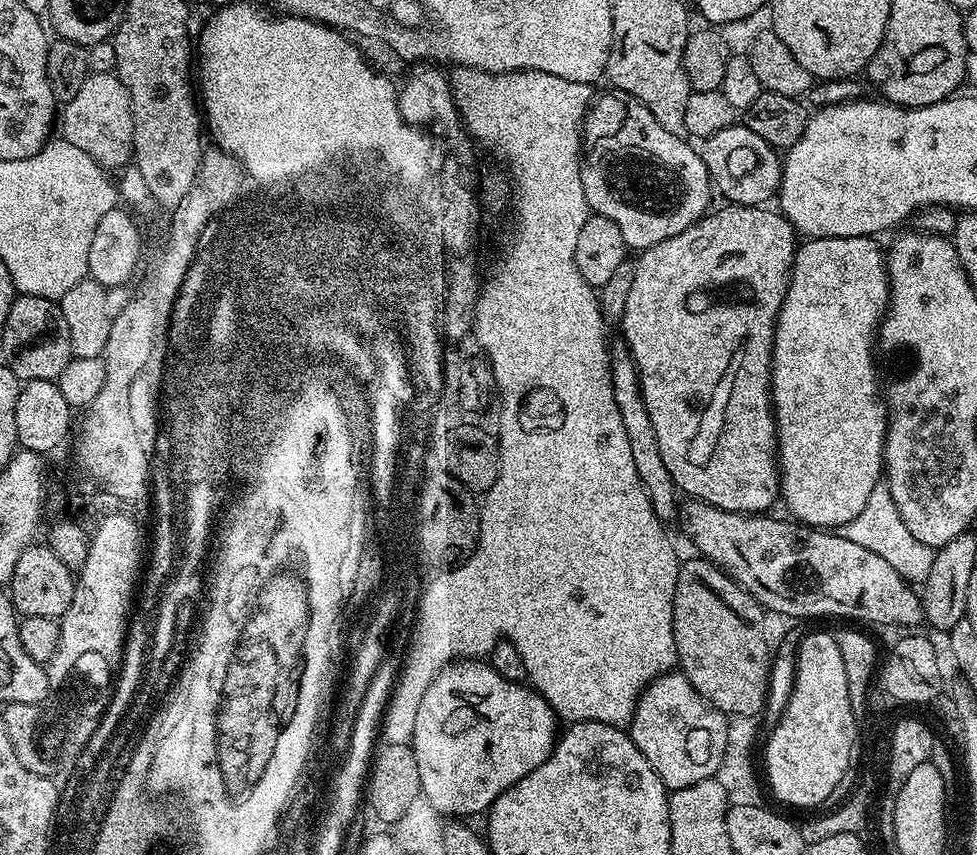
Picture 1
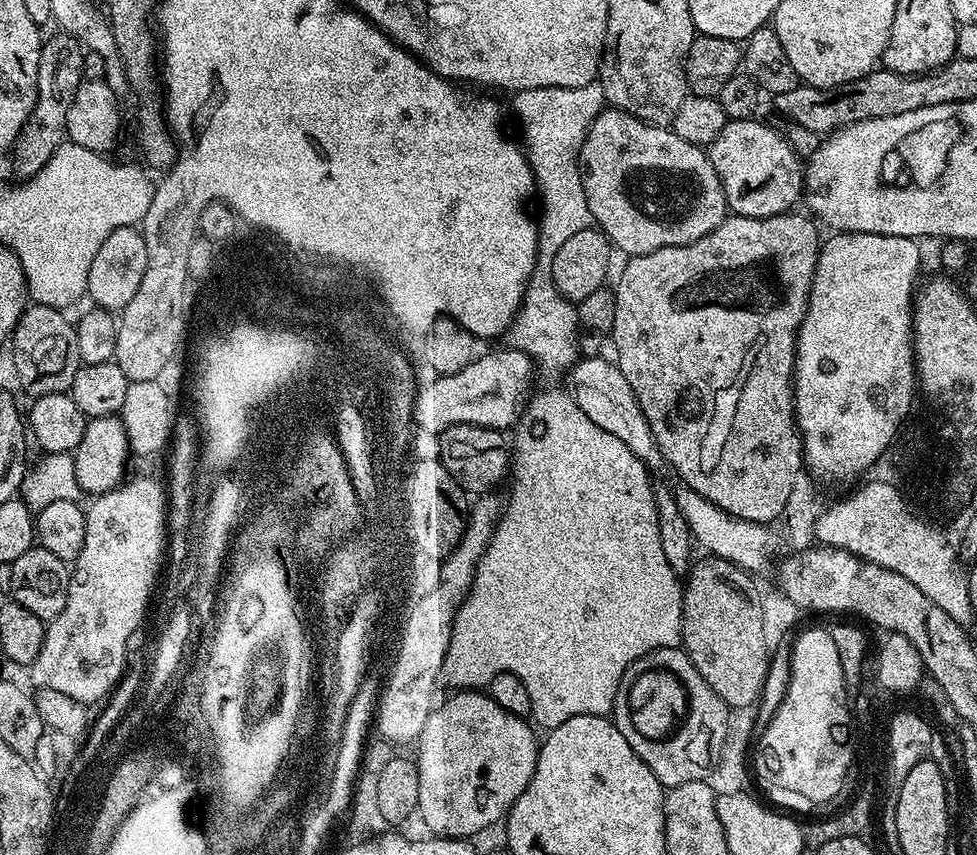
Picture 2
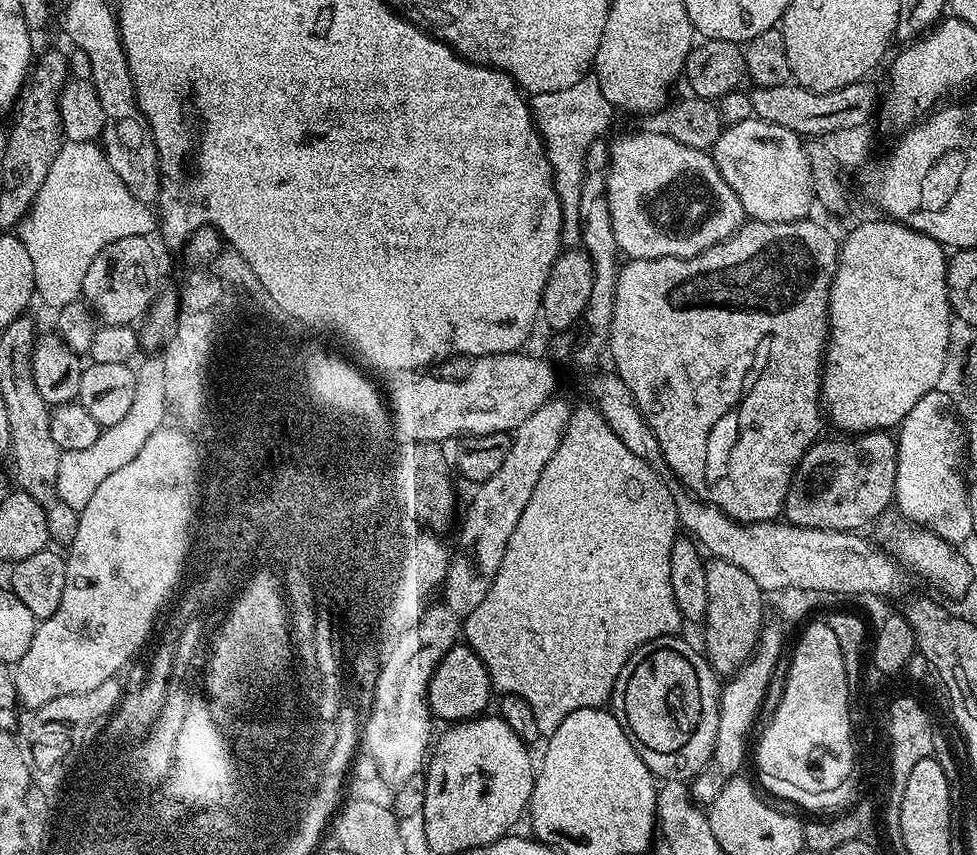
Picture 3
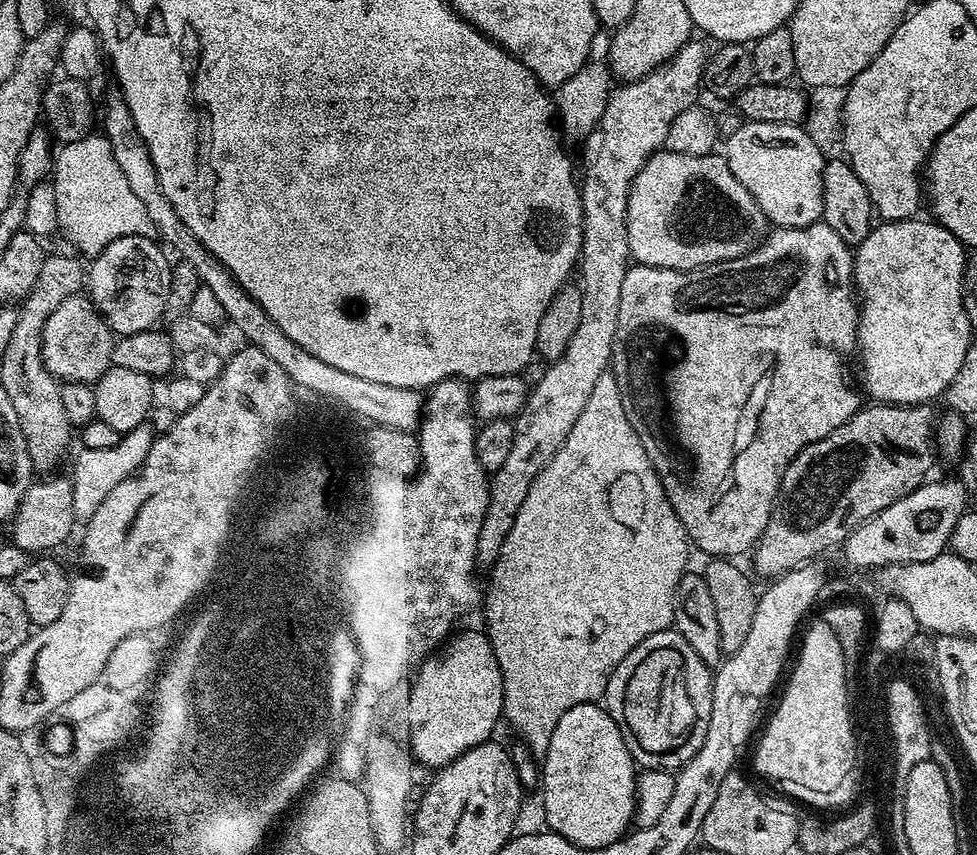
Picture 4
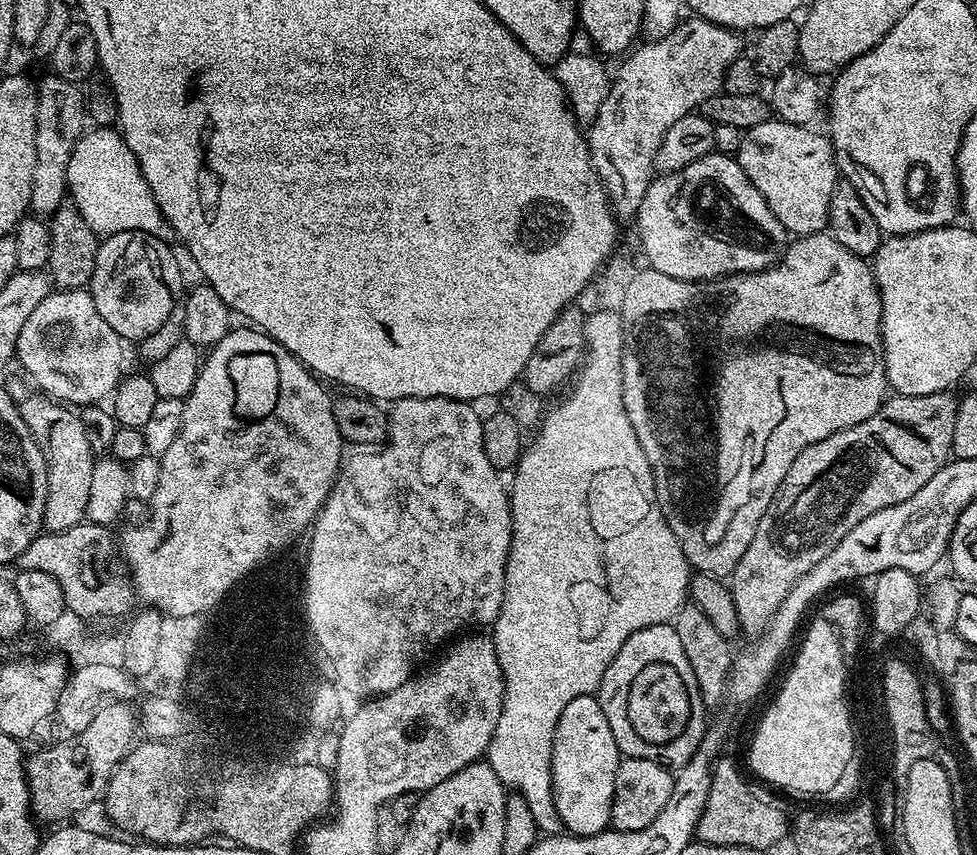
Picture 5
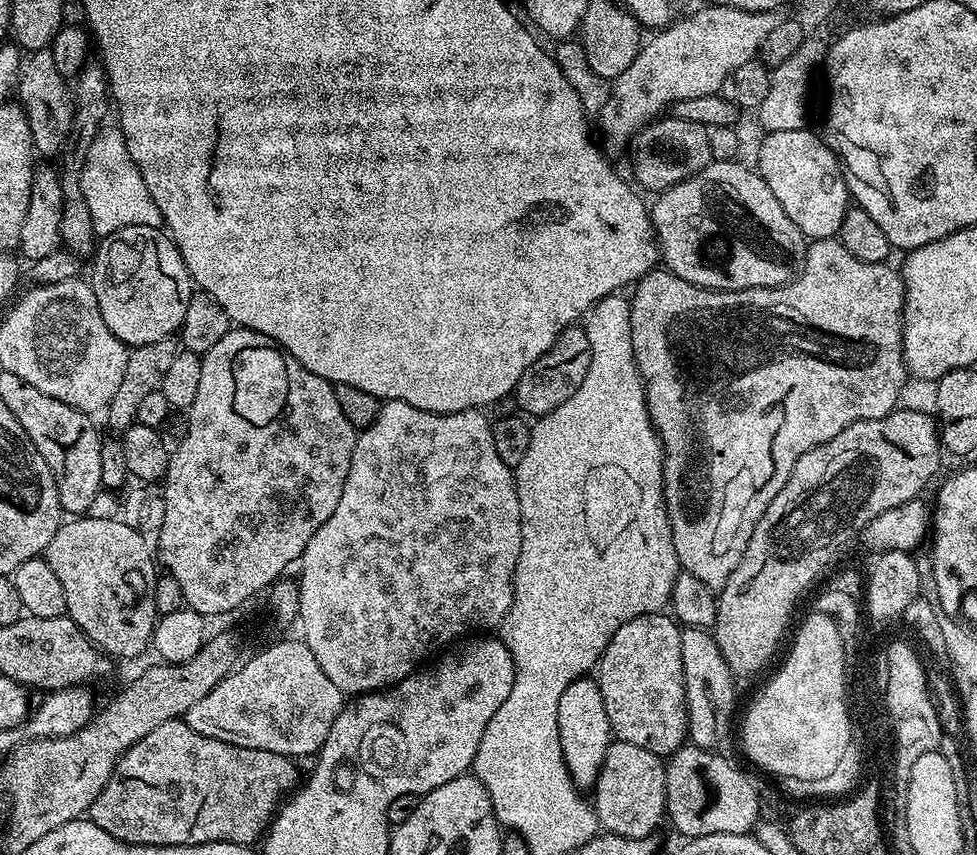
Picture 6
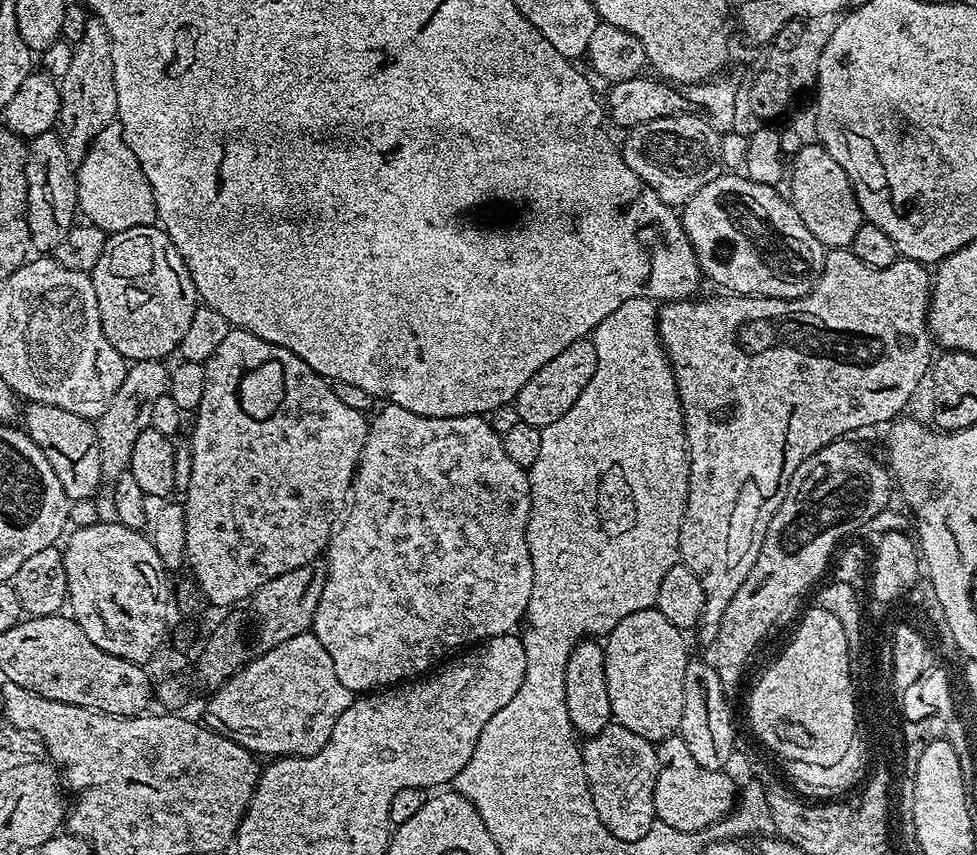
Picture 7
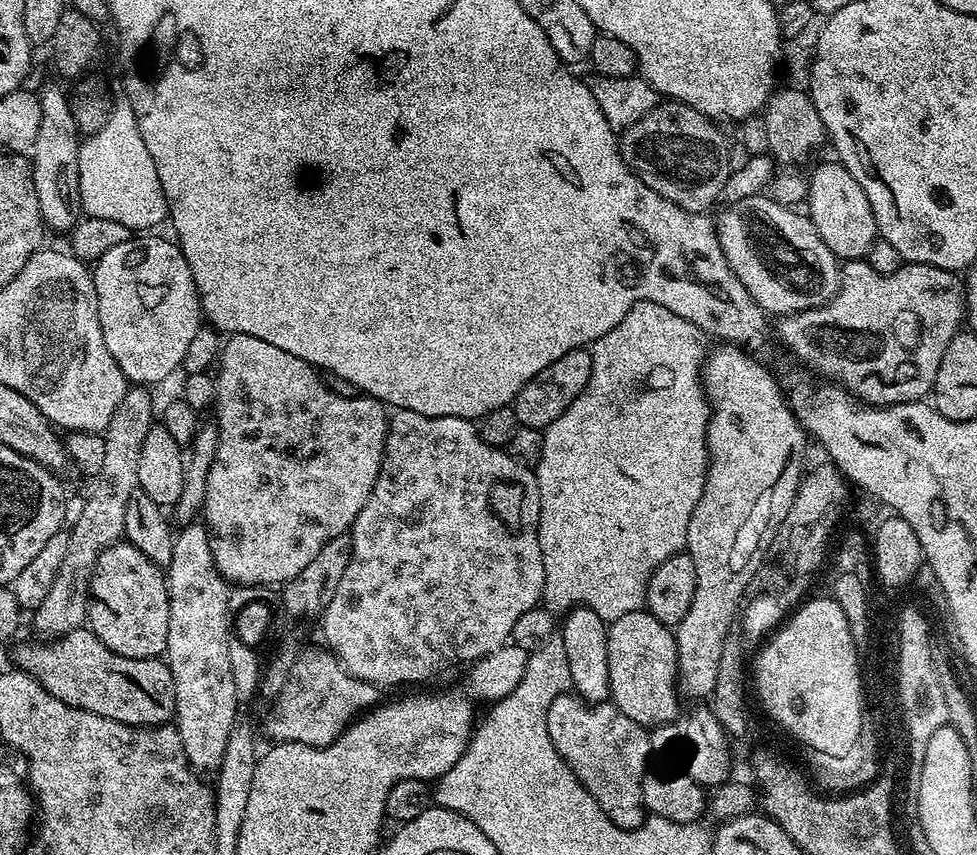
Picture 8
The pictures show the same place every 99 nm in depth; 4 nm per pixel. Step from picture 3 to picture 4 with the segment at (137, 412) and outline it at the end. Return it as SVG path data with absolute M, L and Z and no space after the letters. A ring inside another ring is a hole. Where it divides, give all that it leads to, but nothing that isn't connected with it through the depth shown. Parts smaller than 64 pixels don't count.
M143 424L134 430L125 433L119 443L108 450L94 450L84 448L76 458L73 472L70 472L72 489L74 490L74 512L79 523L86 524L94 516L94 511L102 506L102 501L118 486L119 482L128 480L135 475L145 458L149 456L152 444L155 440L155 433Z

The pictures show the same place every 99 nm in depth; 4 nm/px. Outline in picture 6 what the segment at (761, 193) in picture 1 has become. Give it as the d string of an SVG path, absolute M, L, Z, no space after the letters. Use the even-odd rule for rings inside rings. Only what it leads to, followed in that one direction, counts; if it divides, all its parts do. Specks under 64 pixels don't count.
M808 128L769 132L763 137L765 140L756 152L754 163L755 171L760 173L766 186L770 186L790 222L794 222L809 241L835 237L850 207L844 169L836 153L817 136Z

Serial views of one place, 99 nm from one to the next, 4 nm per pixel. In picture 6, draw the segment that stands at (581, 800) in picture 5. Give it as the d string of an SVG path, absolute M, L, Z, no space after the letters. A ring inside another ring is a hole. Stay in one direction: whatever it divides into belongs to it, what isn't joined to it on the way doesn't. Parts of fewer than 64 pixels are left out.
M581 678L570 682L558 701L558 734L562 742L562 754L572 772L577 789L591 789L596 783L606 750L614 737L610 718L606 718L606 702L602 702L602 690L592 678Z

